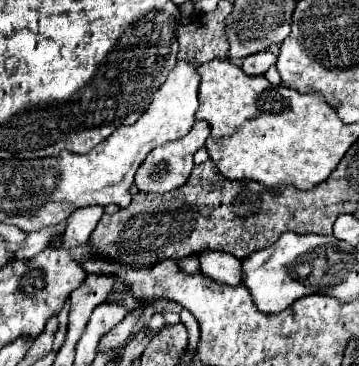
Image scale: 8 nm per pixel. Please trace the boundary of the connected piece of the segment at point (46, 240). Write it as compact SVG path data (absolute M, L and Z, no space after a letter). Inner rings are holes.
M62 221L54 227L44 227L42 231L36 231L36 233L28 233L26 243L16 251L16 259L28 259L28 257L34 257L40 251L48 249L52 245L52 241L64 233L64 229L66 229L66 221Z

